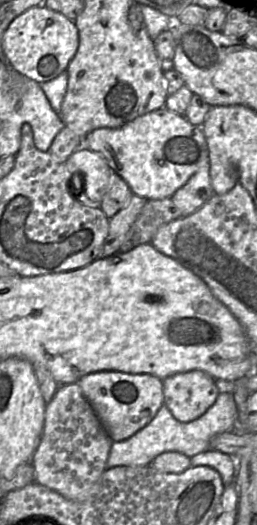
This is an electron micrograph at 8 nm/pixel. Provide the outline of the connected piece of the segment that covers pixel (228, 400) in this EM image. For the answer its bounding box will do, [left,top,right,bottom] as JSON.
[106,392,238,469]

